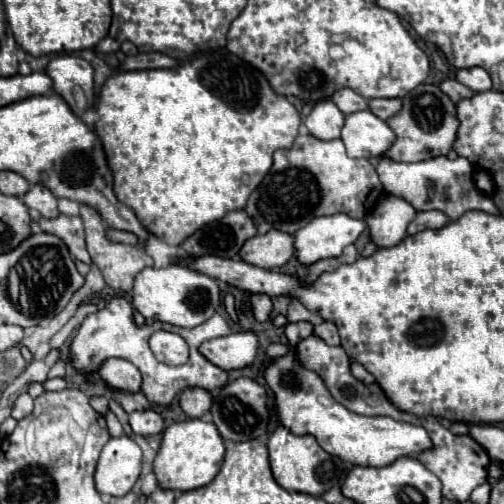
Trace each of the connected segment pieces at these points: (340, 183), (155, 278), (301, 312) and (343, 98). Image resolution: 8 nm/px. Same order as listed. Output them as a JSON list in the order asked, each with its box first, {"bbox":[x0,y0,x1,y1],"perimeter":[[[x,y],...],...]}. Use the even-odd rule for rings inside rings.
[{"bbox":[245,134,383,234],"perimeter":[[[303,134],[297,136],[289,150],[277,150],[273,154],[273,166],[249,196],[245,212],[253,218],[261,234],[269,230],[295,234],[299,228],[319,216],[347,214],[363,220],[365,200],[369,214],[381,196],[383,186],[369,160],[349,158],[339,138],[323,142],[311,134]]]},{"bbox":[133,264,221,328],"perimeter":[[[169,264],[167,268],[143,268],[133,286],[133,306],[145,318],[155,318],[181,328],[195,328],[209,320],[221,304],[217,280],[183,268],[179,264]]]},{"bbox":[287,298,323,326],"perimeter":[[[293,298],[291,304],[289,304],[287,320],[289,320],[289,322],[301,322],[301,320],[307,320],[307,322],[311,322],[313,326],[317,326],[317,324],[323,322],[323,318],[321,318],[317,312],[305,308],[305,306],[301,304],[301,300],[297,300],[297,298]]]},{"bbox":[331,88,367,114],"perimeter":[[[341,88],[331,96],[331,102],[337,104],[337,108],[341,108],[343,114],[351,114],[357,110],[367,110],[367,100],[361,98],[357,92],[353,92],[351,88]]]}]

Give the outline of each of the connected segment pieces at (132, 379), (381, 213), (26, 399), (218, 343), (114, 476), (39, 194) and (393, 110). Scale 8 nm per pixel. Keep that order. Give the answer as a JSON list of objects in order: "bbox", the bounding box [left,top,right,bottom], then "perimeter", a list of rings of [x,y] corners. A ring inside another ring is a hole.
[{"bbox":[99,358,141,392],"perimeter":[[[109,358],[103,364],[99,376],[107,384],[113,384],[113,388],[121,388],[121,392],[141,392],[141,374],[127,360]]]},{"bbox":[365,194,417,248],"perimeter":[[[391,194],[383,196],[375,210],[365,218],[371,234],[371,242],[379,248],[397,246],[407,232],[409,222],[417,212],[411,204]]]},{"bbox":[11,394,33,420],"perimeter":[[[21,394],[13,404],[13,414],[11,416],[15,420],[21,420],[21,418],[29,416],[31,412],[33,412],[33,398],[29,394]]]},{"bbox":[201,332,259,370],"perimeter":[[[233,332],[223,338],[213,338],[201,344],[201,354],[223,370],[245,368],[253,362],[259,342],[253,332]]]},{"bbox":[95,436,141,496],"perimeter":[[[127,436],[111,438],[99,456],[95,484],[101,494],[125,496],[141,474],[141,448]]]},{"bbox":[21,184,59,218],"perimeter":[[[33,184],[33,186],[29,188],[29,192],[27,192],[25,196],[21,196],[21,200],[23,200],[29,208],[37,210],[37,212],[39,212],[41,216],[45,216],[45,218],[55,218],[55,216],[59,216],[57,198],[55,198],[43,184]]]},{"bbox":[369,98,401,120],"perimeter":[[[373,98],[369,100],[369,110],[379,116],[381,120],[391,118],[393,114],[397,114],[401,110],[401,100],[399,98]]]}]

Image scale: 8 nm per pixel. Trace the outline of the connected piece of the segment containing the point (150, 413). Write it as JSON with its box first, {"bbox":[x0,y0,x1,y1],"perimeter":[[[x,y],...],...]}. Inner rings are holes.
{"bbox":[129,410,163,436],"perimeter":[[[143,410],[129,414],[129,424],[135,434],[155,436],[163,430],[163,418],[155,410]]]}

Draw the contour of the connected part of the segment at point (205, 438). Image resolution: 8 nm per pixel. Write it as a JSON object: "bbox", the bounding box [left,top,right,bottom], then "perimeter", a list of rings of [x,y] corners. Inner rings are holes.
{"bbox":[153,418,225,492],"perimeter":[[[191,418],[191,420],[179,422],[179,424],[171,424],[163,432],[161,448],[153,462],[153,474],[161,488],[189,492],[189,490],[209,484],[215,478],[215,474],[221,468],[223,454],[225,454],[225,446],[223,446],[223,440],[221,440],[215,424],[199,420],[199,418],[195,418],[195,420]]]}

